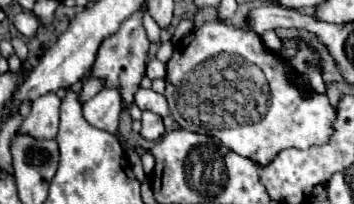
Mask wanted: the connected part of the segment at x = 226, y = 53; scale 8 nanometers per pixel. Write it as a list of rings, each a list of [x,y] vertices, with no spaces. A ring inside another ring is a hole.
[[[220,20],[206,22],[176,44],[166,68],[166,98],[170,114],[180,128],[218,138],[236,154],[250,158],[258,166],[268,166],[278,152],[286,148],[312,148],[326,144],[334,134],[336,110],[328,102],[326,94],[304,94],[298,90],[292,84],[284,62],[264,48],[260,36],[250,26],[234,28]]]

